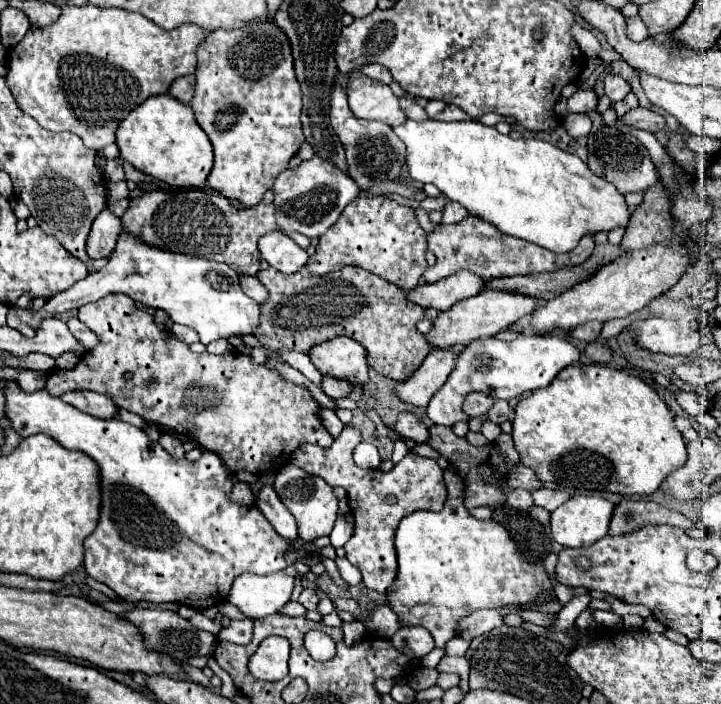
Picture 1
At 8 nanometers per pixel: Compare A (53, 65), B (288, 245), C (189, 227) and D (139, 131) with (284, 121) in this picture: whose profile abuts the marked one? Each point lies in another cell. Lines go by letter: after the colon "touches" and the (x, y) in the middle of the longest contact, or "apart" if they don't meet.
A: touches (196, 53)
B: apart
C: touches (230, 199)
D: touches (209, 140)

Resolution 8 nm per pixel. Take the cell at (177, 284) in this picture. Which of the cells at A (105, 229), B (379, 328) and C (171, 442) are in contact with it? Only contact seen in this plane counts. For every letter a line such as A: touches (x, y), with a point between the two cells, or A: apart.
A: touches (115, 243)
B: touches (259, 319)
C: apart

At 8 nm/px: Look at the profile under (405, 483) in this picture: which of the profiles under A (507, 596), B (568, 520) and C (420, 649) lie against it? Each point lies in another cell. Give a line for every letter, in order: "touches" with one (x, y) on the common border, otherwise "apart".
A: touches (410, 514)
B: apart
C: apart

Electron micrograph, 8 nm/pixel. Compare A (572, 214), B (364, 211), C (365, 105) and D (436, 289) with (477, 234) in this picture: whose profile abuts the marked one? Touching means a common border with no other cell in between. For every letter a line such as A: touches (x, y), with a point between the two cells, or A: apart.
A: touches (528, 240)
B: touches (426, 241)
C: apart
D: touches (456, 272)

